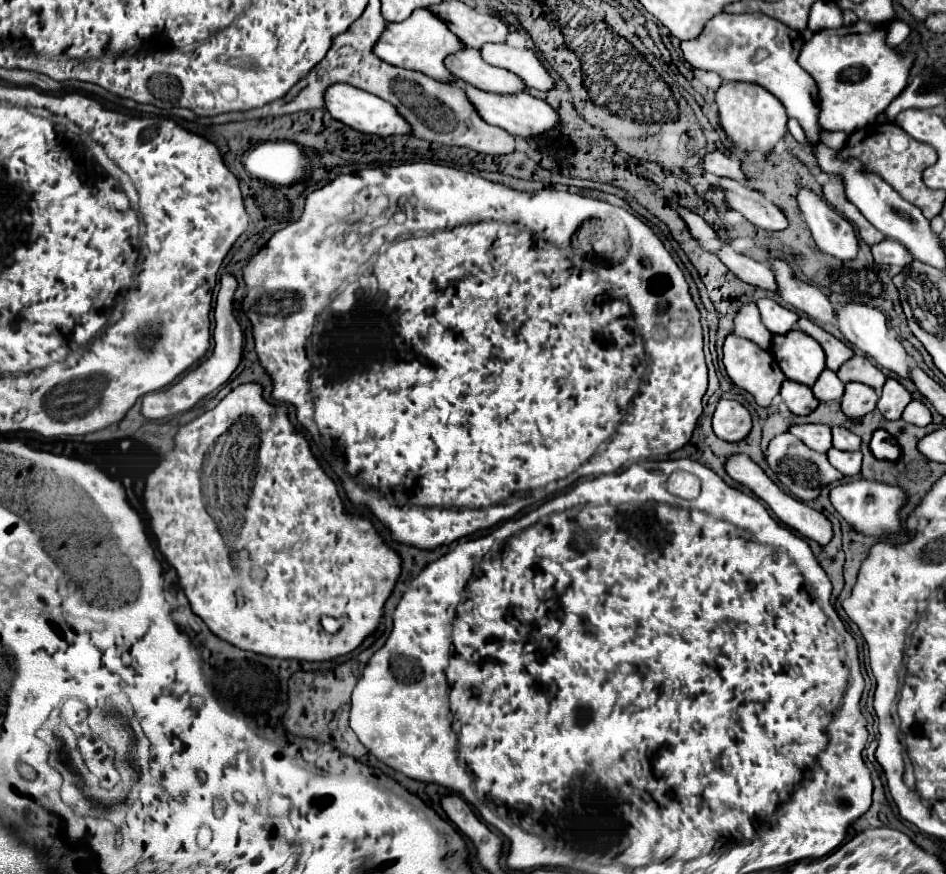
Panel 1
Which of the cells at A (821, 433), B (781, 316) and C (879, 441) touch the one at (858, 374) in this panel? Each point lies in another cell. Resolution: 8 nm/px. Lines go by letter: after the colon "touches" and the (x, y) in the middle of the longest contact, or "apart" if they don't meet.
A: apart
B: apart
C: apart

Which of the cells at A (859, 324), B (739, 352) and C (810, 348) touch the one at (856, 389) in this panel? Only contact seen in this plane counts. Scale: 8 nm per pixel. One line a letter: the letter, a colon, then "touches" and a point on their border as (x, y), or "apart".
A: apart
B: apart
C: apart

